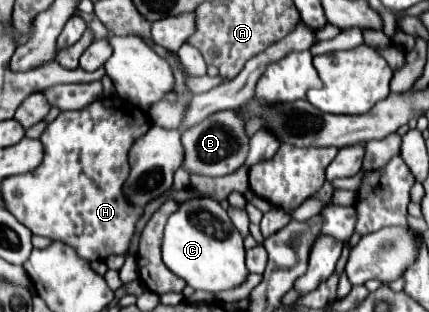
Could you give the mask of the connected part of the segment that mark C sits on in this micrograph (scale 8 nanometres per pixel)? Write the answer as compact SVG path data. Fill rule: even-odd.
M192 198L168 218L162 242L164 264L194 290L222 292L246 282L248 268L244 264L244 240L232 226L226 210L210 198Z

